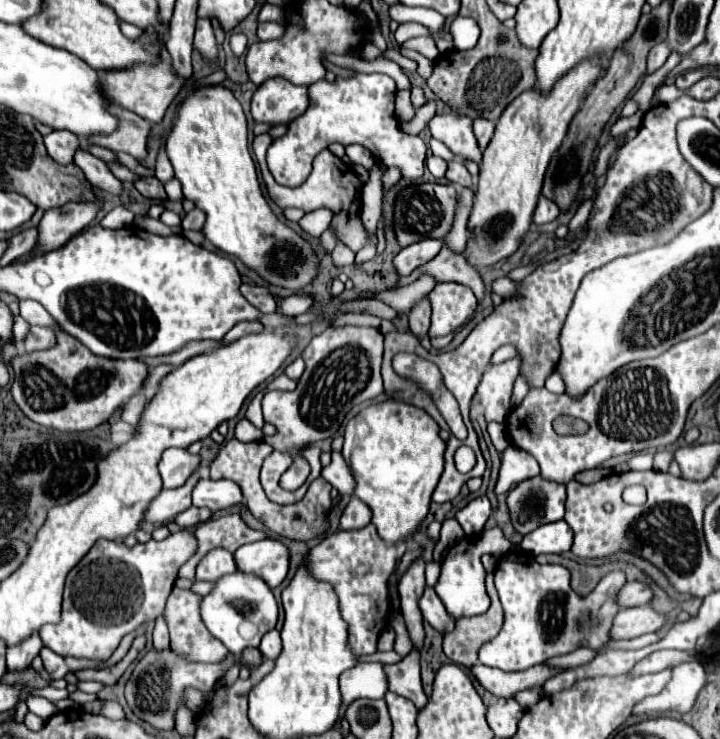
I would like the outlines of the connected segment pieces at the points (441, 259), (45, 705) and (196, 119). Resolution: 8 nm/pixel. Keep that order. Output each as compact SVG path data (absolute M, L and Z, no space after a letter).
M446 245L442 247L442 251L430 263L426 263L424 267L420 267L418 271L414 271L408 277L402 277L400 279L400 287L412 283L420 273L430 273L440 283L442 281L458 281L458 283L464 283L464 285L468 285L478 295L478 299L482 299L486 295L484 293L484 283L482 283L480 275L466 263L464 255L452 253Z
M28 697L28 699L26 699L26 703L28 703L28 709L30 709L30 711L34 711L36 715L40 715L42 719L48 719L48 717L52 715L52 711L50 711L50 701L46 701L46 699Z
M226 85L200 87L182 103L166 141L166 153L182 183L184 197L196 201L196 207L206 211L202 231L214 247L236 255L276 287L298 291L312 283L318 257L310 249L308 239L278 221L262 197L248 149L246 115Z

